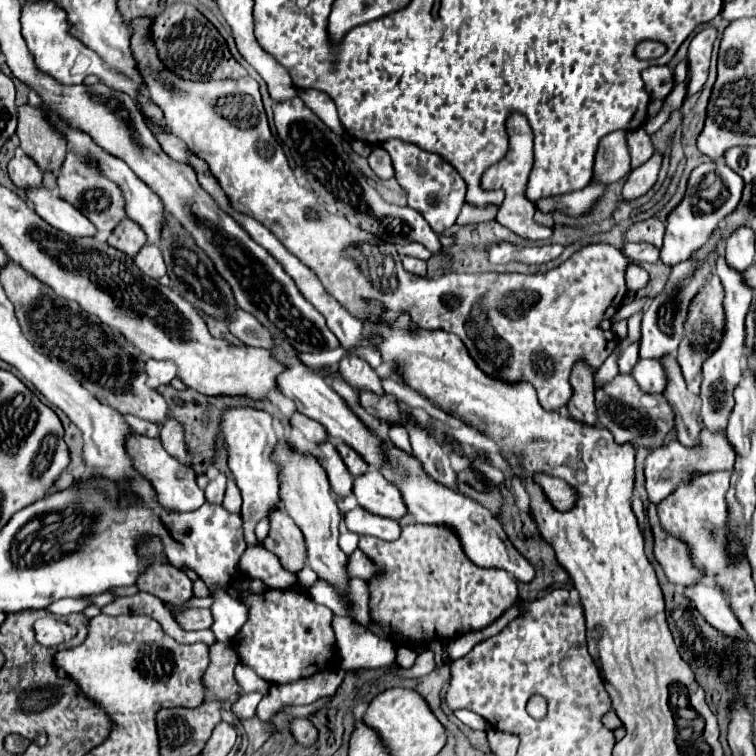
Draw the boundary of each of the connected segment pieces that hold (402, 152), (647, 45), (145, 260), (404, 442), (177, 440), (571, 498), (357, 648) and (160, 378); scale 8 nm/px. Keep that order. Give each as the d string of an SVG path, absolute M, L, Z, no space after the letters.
M386 140L382 146L384 146L384 150L388 150L388 154L394 162L398 184L408 194L408 206L414 208L416 212L420 212L424 216L424 220L434 228L436 234L450 228L456 222L460 208L464 204L464 196L466 196L466 184L464 184L462 176L456 172L456 168L452 168L442 156L426 152L418 146L402 142L402 140Z
M644 40L636 46L636 56L640 60L654 60L654 58L660 58L664 52L666 52L666 46L652 40Z
M144 246L138 254L136 254L136 264L138 268L152 276L152 278L162 278L166 274L166 264L164 264L164 258L162 258L162 252L158 246Z
M388 424L388 436L392 440L394 446L398 446L400 450L406 450L406 452L412 452L410 450L410 442L408 442L408 432L398 426L398 424Z
M168 418L162 424L160 440L162 440L164 450L168 450L170 456L176 456L178 460L184 460L184 464L188 464L188 452L186 452L186 444L184 444L184 432L182 432L182 426L176 420Z
M544 474L536 476L536 480L544 488L544 494L550 498L550 502L556 510L568 510L576 502L576 492L564 480L544 476Z
M334 616L334 632L338 642L338 656L344 670L352 668L388 668L396 662L396 648L386 640L372 636L362 624L350 618Z
M148 360L144 366L148 378L152 378L158 384L168 384L176 376L176 366L172 362L158 362L158 360Z

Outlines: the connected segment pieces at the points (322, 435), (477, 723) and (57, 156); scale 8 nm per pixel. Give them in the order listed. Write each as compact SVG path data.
M296 412L292 416L292 424L306 436L306 440L310 440L314 444L322 444L324 440L328 440L328 432L324 432L324 426L300 412Z
M468 709L455 710L453 714L460 722L464 722L464 724L466 724L468 728L472 728L472 730L488 730L488 722L482 720L482 716Z
M20 106L18 108L18 132L16 134L20 138L20 148L24 150L24 154L28 158L32 158L42 172L46 172L46 170L54 172L62 166L68 146L64 140L60 140L60 136L56 132L52 132L52 126L48 124L48 120L40 108L34 108L34 106Z

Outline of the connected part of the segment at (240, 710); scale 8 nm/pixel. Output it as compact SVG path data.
M244 694L244 696L240 696L240 700L236 700L236 702L232 704L234 716L236 716L240 722L252 718L252 716L256 714L256 706L258 706L260 700L262 700L262 694Z

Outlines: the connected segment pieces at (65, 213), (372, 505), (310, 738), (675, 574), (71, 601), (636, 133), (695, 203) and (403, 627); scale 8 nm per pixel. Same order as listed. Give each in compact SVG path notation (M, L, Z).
M40 186L36 190L28 190L26 196L42 220L66 232L68 236L96 236L96 228L90 224L90 220L82 216L72 204L54 200L54 194L50 190Z
M370 466L366 474L354 480L354 494L358 498L358 504L372 514L392 520L400 520L406 514L400 490L390 484L378 468Z
M300 718L290 720L290 732L292 732L294 740L300 742L302 746L312 746L318 736L316 726L310 720L300 720Z
M650 504L646 508L646 516L648 516L650 528L654 534L654 556L656 556L658 564L662 566L666 578L672 584L680 584L680 586L690 586L690 584L698 582L700 572L696 568L692 568L686 544L682 544L680 540L674 540L668 532L664 532L660 528L654 504Z
M64 598L64 600L56 600L52 604L46 606L46 612L58 614L58 616L66 616L72 612L82 612L90 602L88 600L80 600L80 598Z
M642 128L628 132L626 142L628 142L628 150L630 150L630 166L632 168L638 168L640 164L644 164L654 152L650 136Z
M714 162L700 164L690 172L686 194L684 194L682 202L666 218L664 246L662 246L662 252L660 252L660 260L664 264L674 266L682 260L688 260L694 250L704 246L710 232L736 208L736 204L742 196L744 180L734 170L730 170L726 164L722 164L722 176L720 176L722 178L722 188L720 188L720 192L716 192L714 190L716 174L718 174L718 166Z
M408 524L402 528L402 534L394 542L384 542L380 538L362 536L358 548L376 564L382 572L368 580L370 590L370 616L380 624L380 628L398 634L396 644L418 648L430 646L434 640L448 640L462 636L472 630L482 630L496 622L512 604L518 600L516 580L506 570L500 568L480 568L464 556L460 548L460 538L452 528L438 524Z

